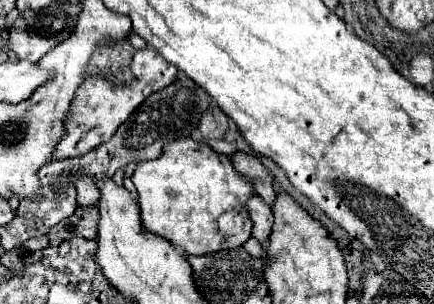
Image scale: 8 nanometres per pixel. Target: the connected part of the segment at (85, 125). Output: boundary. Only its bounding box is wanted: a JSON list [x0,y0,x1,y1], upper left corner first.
[52,46,178,160]

